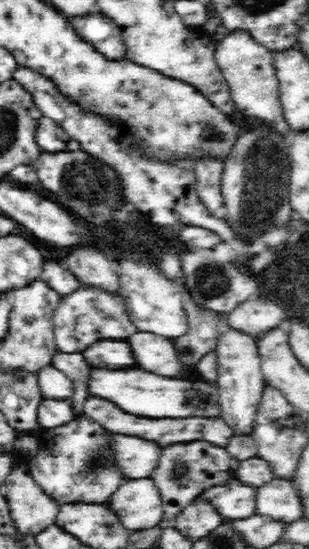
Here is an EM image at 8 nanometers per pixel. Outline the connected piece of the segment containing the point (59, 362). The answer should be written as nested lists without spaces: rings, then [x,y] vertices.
[[[57,352],[53,355],[51,365],[61,372],[65,372],[73,386],[79,386],[79,390],[75,390],[73,400],[75,400],[75,410],[77,415],[83,410],[83,402],[89,396],[87,392],[87,384],[89,384],[89,374],[91,374],[91,366],[85,362],[83,354],[71,354]]]

